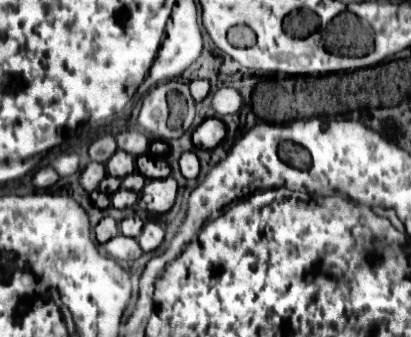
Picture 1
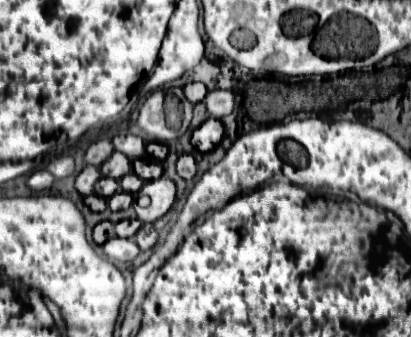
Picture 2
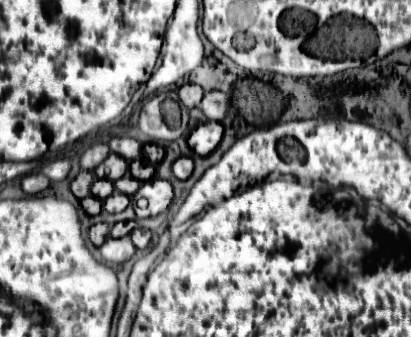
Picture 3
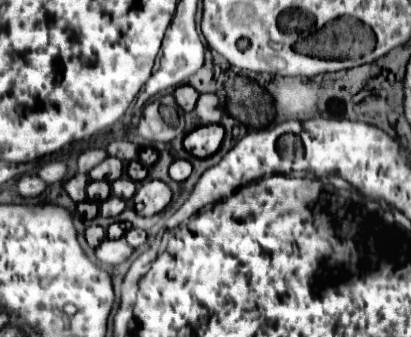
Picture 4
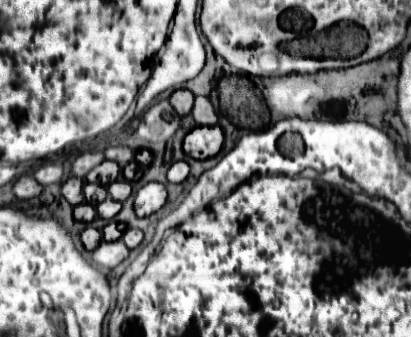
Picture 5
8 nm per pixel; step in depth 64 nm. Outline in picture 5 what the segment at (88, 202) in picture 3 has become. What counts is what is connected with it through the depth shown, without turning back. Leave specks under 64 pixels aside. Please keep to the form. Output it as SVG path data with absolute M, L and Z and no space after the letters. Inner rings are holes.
M78 204L74 208L74 218L80 222L92 222L96 218L96 208L90 204Z

